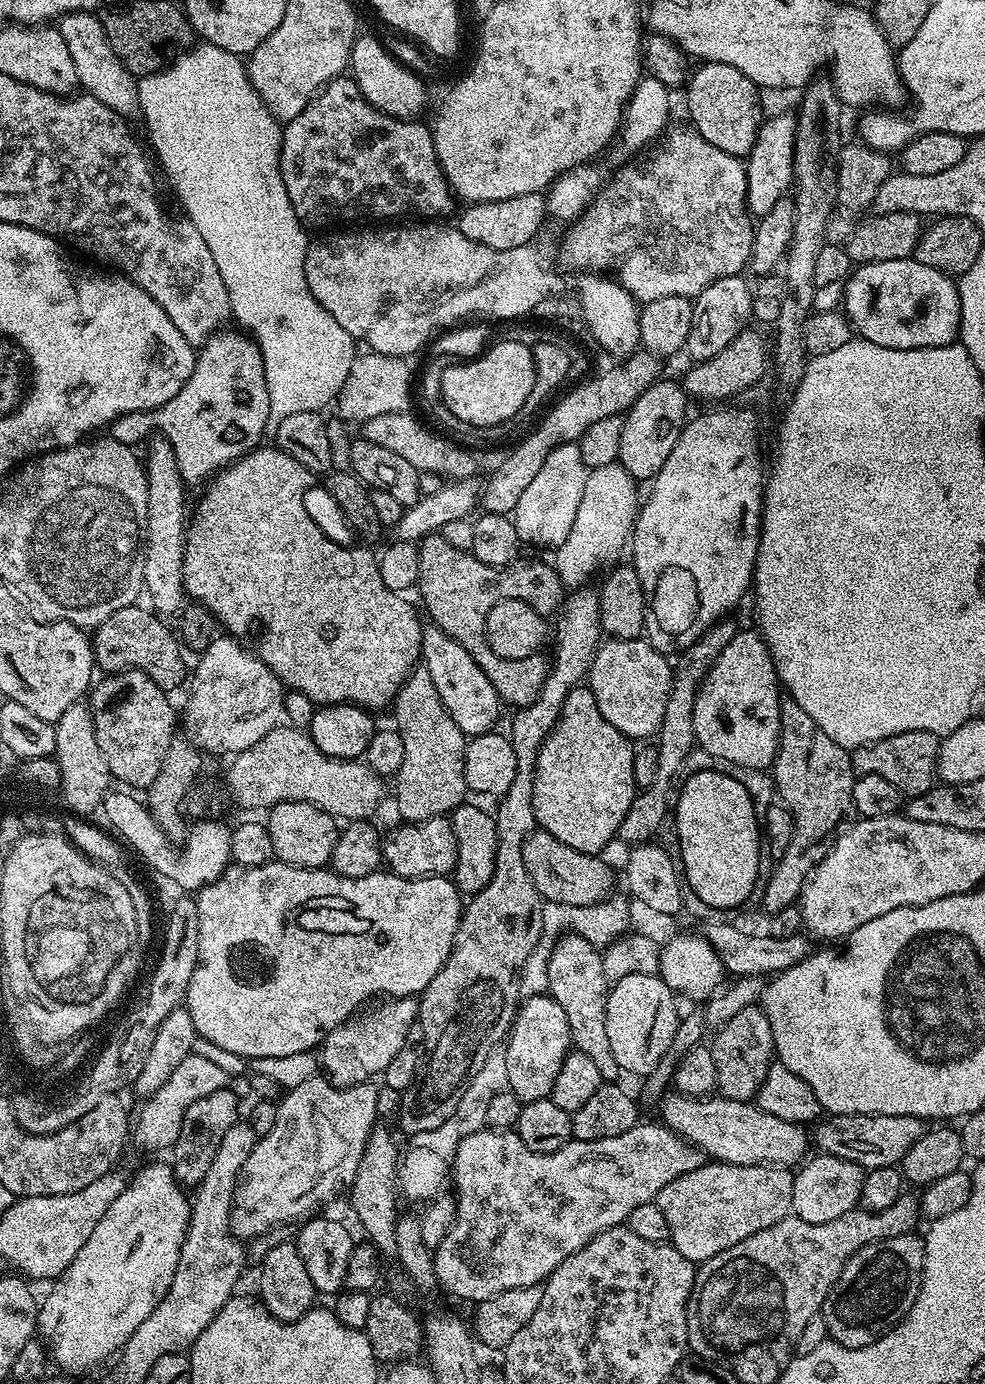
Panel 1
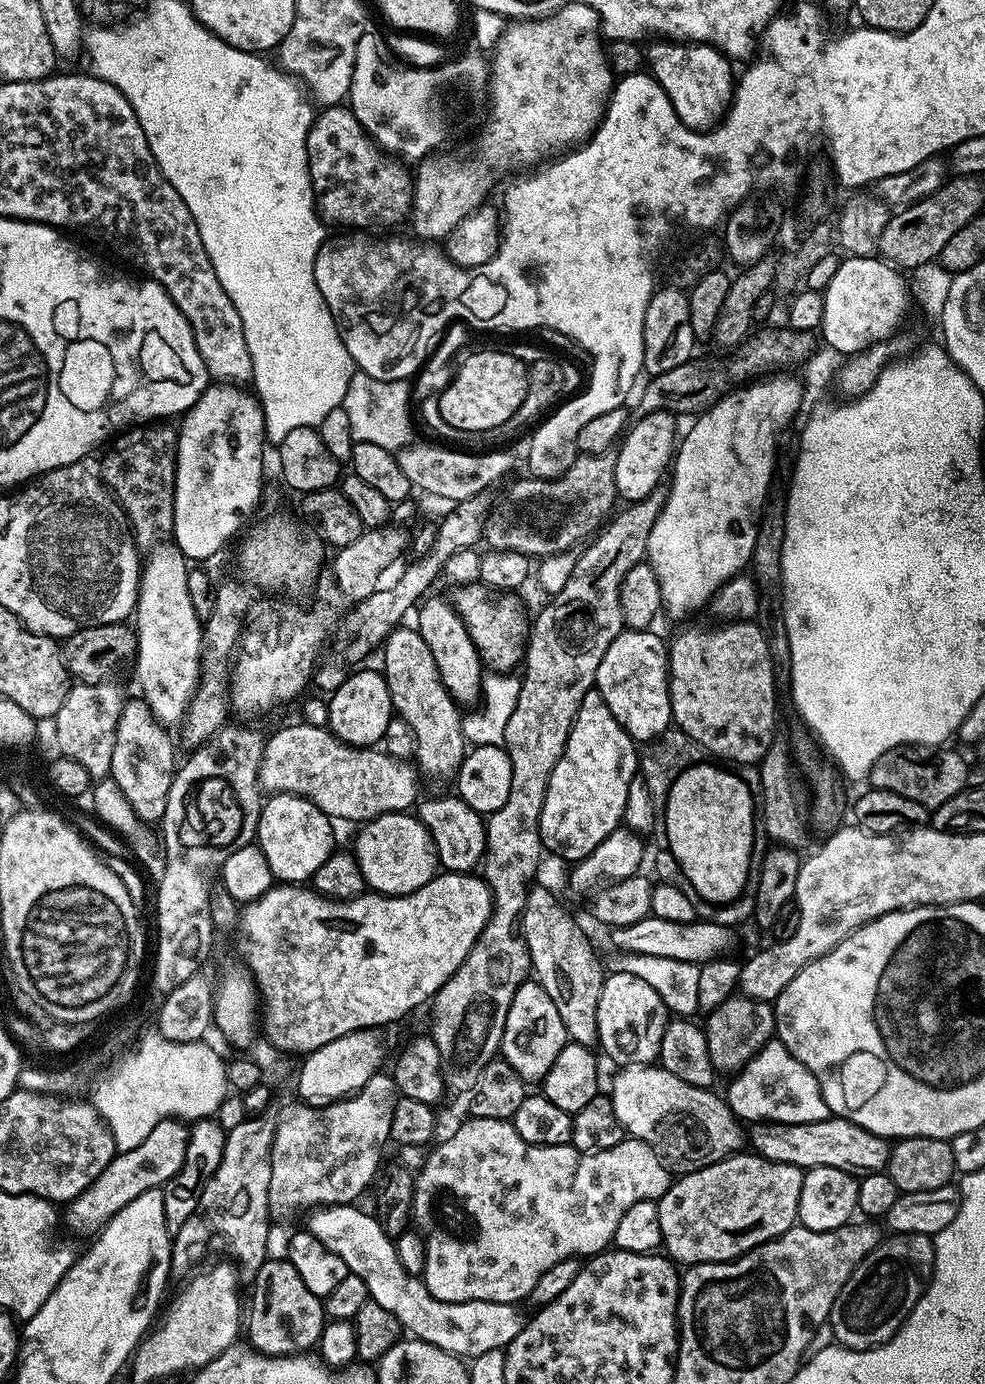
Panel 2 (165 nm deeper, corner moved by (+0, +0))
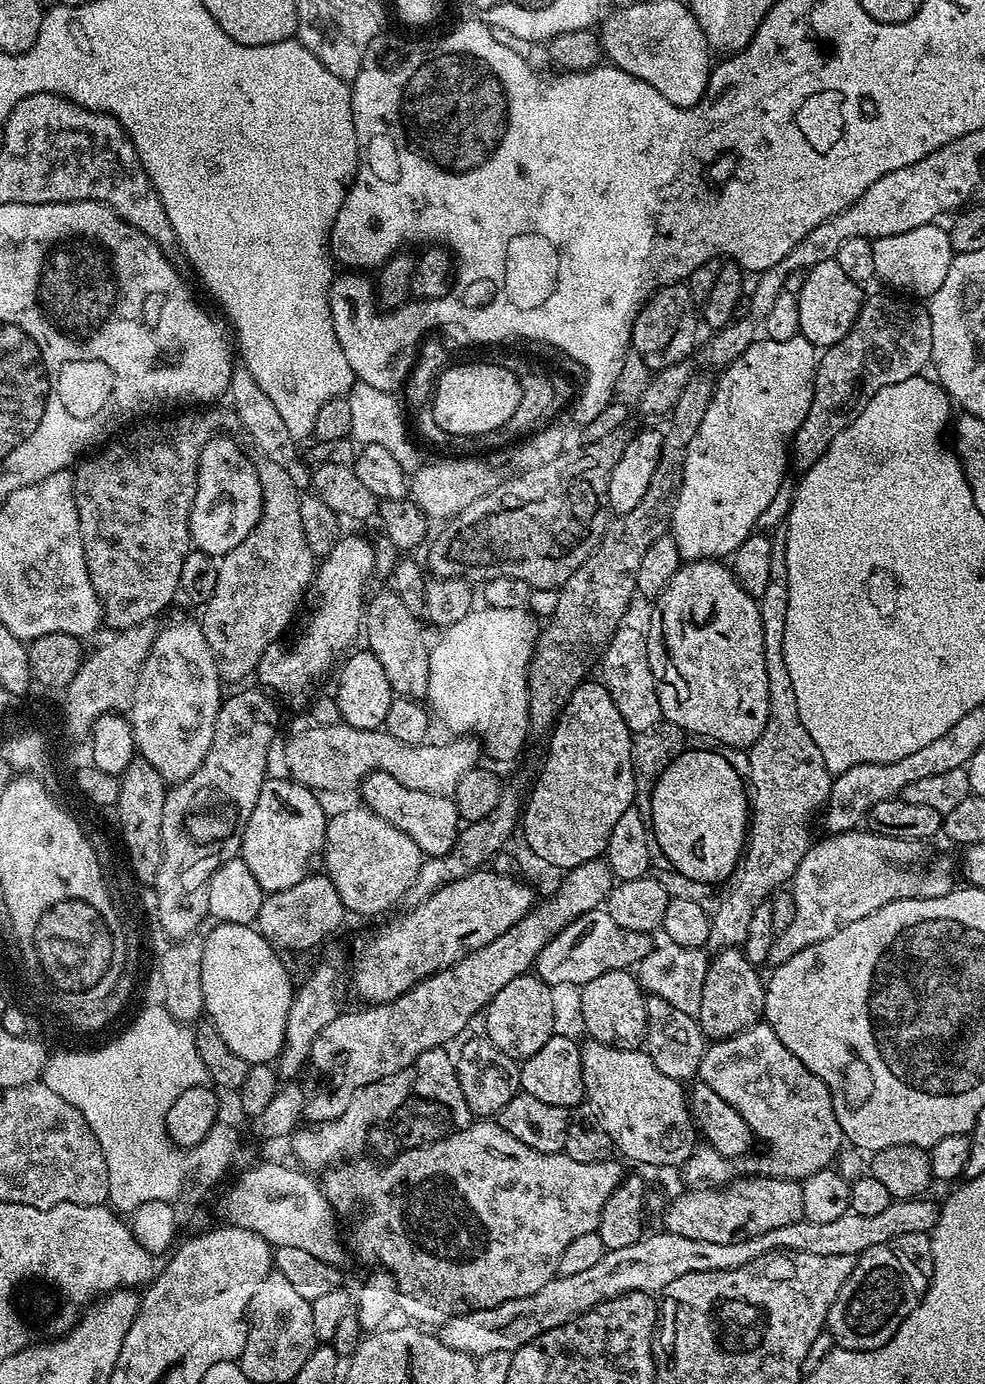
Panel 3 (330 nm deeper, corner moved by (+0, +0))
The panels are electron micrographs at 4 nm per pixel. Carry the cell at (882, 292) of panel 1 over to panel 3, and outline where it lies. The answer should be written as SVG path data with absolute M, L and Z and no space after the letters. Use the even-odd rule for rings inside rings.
M836 259L818 262L807 269L803 277L803 284L799 295L798 318L800 319L799 335L804 336L817 350L825 350L834 346L840 339L846 337L854 326L862 305L861 285L846 278L842 266L838 266Z

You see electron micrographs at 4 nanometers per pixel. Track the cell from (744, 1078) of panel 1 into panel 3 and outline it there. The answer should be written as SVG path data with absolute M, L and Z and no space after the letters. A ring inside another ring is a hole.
M739 947L717 951L709 959L706 982L702 982L702 1006L698 1017L700 1029L709 1041L728 1040L761 1023L766 984L756 972L759 972L757 965L749 962Z

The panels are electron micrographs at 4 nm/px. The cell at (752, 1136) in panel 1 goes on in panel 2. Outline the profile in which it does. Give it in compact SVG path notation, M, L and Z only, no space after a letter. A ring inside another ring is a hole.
M626 1064L612 1080L612 1112L621 1128L633 1140L641 1140L658 1154L661 1160L673 1173L701 1172L706 1166L724 1160L733 1155L742 1144L742 1128L737 1116L728 1107L728 1102L715 1096L715 1091L690 1086L690 1082L682 1082L670 1070L652 1064Z

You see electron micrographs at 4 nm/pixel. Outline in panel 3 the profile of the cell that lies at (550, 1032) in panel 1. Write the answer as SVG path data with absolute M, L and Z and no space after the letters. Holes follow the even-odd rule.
M525 974L514 978L514 982L506 982L506 986L494 994L482 1016L488 1041L517 1062L538 1054L538 1050L542 1050L542 1046L546 1046L548 1039L557 1031L552 992L553 989L535 974Z

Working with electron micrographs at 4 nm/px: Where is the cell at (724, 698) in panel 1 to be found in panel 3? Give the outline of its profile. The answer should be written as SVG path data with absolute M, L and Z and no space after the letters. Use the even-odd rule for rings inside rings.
M719 559L711 560L693 560L691 562L681 563L680 569L670 578L666 590L655 601L654 607L660 611L660 636L664 639L664 648L668 651L668 665L664 668L664 676L659 681L660 690L660 710L663 719L670 724L676 724L684 729L685 733L696 736L709 736L712 740L717 740L720 744L729 744L732 748L743 748L748 750L752 744L762 734L763 728L767 724L767 672L766 672L766 654L763 650L763 628L762 618L759 617L759 606L757 597L746 594L736 580L735 574L727 563Z

